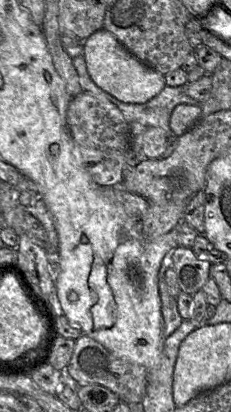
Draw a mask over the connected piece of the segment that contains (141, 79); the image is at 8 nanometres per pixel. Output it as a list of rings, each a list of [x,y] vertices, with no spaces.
[[[104,28],[94,32],[83,42],[83,56],[94,83],[124,103],[146,103],[166,86],[162,73],[143,64]]]

